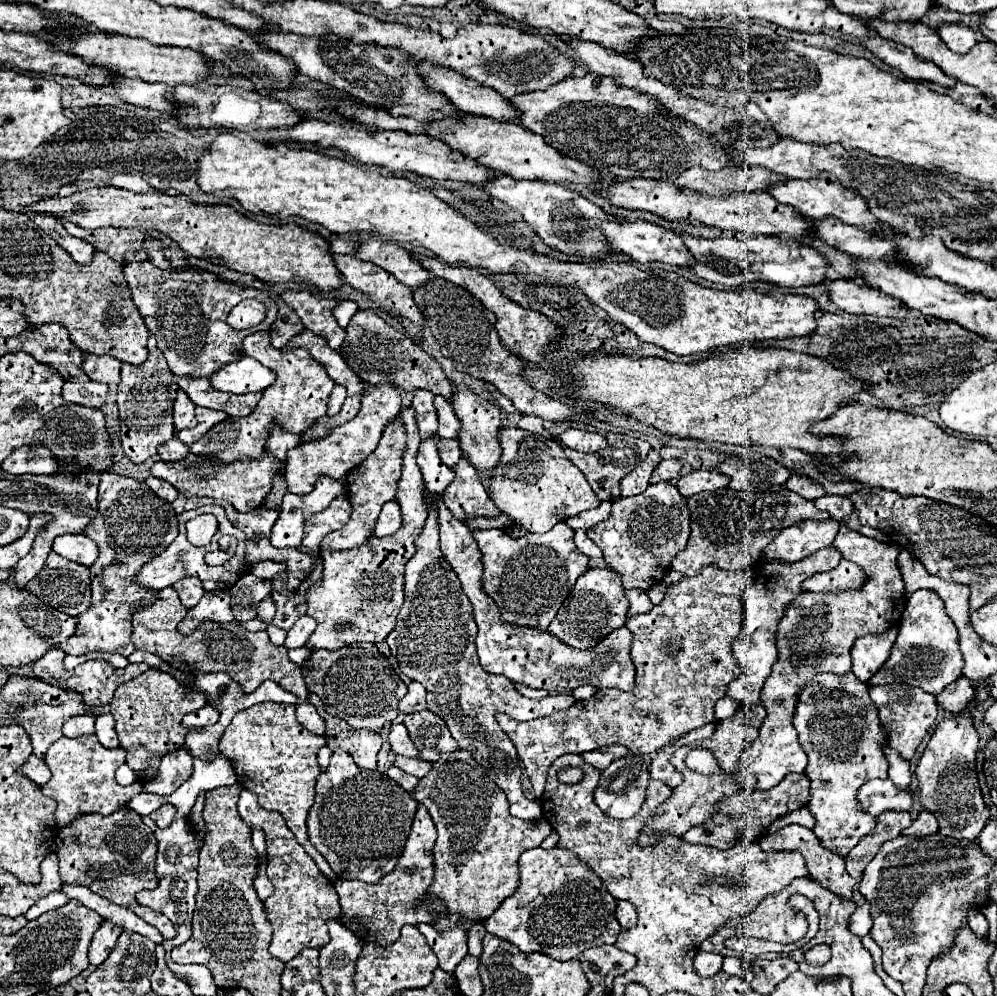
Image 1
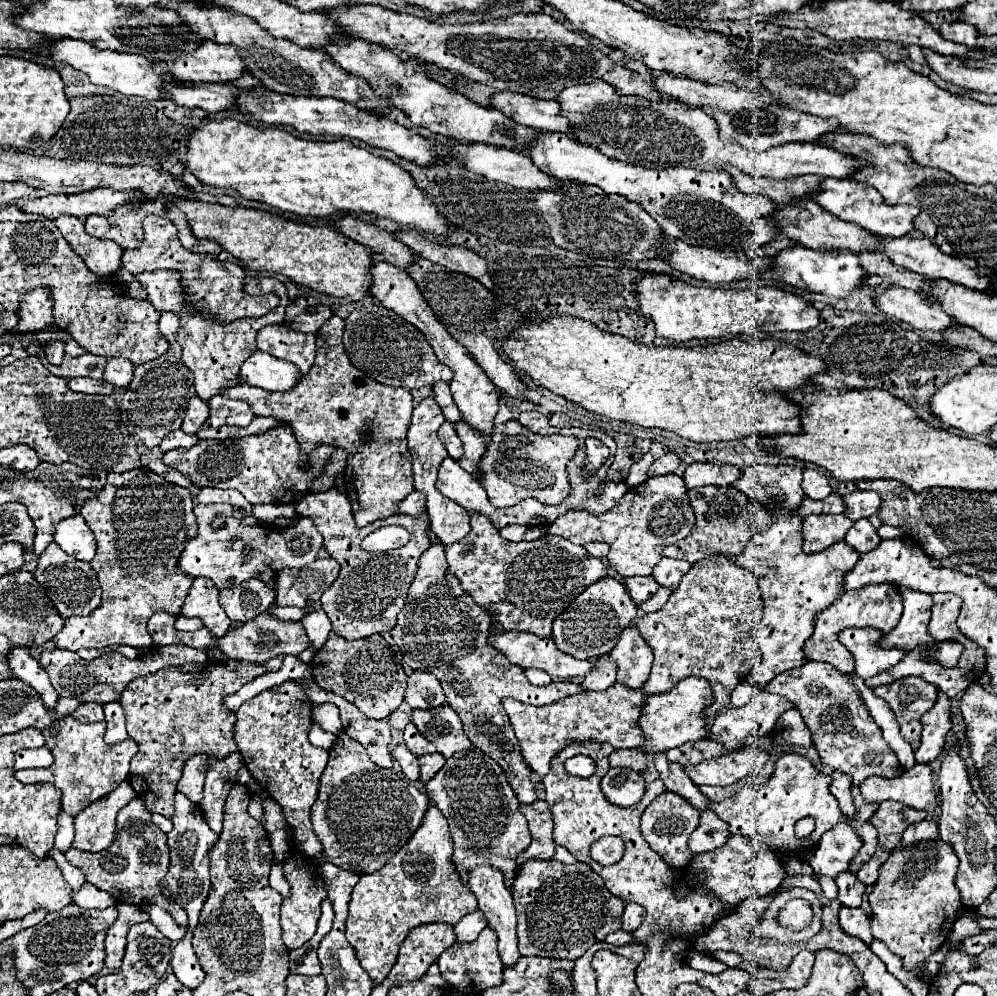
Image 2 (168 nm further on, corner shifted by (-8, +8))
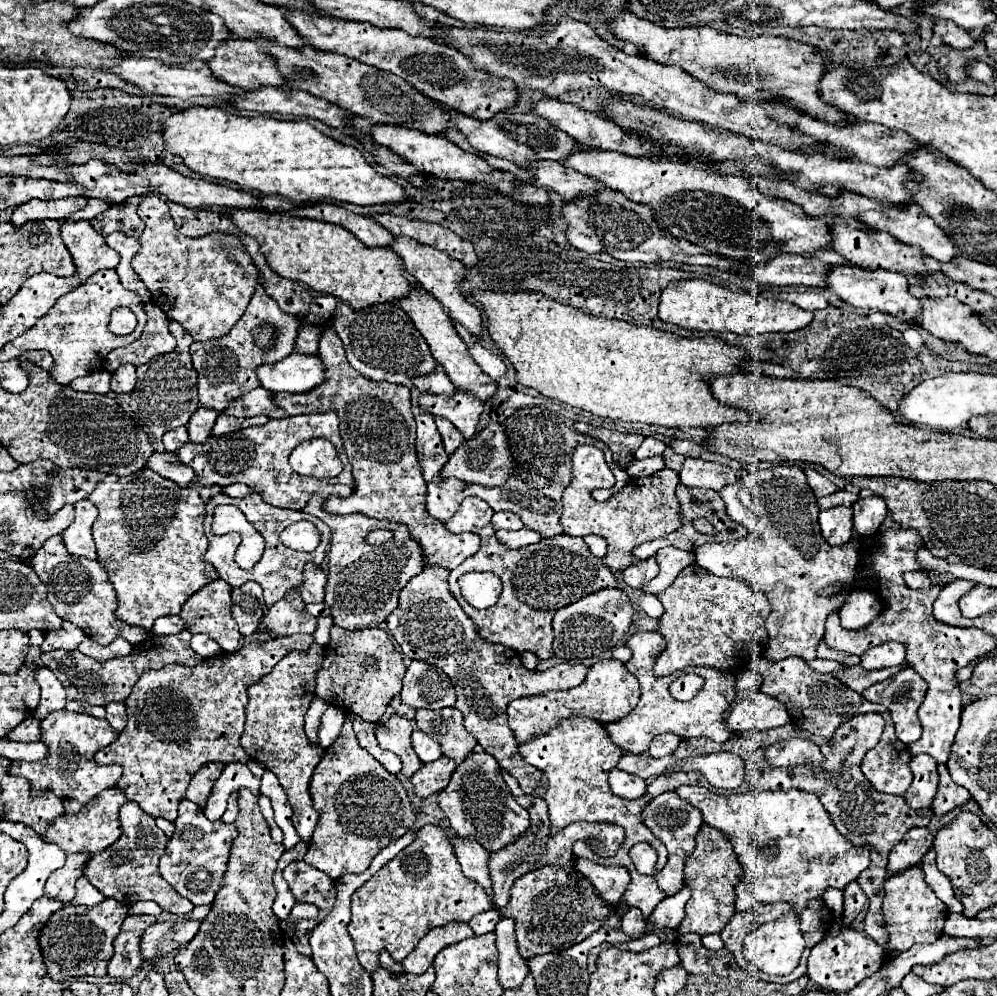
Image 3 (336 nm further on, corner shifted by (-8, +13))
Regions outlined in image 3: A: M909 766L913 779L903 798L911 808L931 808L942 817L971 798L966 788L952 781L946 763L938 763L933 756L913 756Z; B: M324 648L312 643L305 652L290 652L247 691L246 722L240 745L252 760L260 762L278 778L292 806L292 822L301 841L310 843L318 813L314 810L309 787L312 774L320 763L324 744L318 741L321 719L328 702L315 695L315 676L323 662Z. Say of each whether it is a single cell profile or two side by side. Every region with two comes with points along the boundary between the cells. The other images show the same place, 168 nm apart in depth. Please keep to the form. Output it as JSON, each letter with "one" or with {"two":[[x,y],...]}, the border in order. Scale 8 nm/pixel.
{"A":{"two":[[938,763],[936,766],[938,784],[931,807]]},"B":{"two":[[315,695],[304,716],[304,730],[309,739],[319,743]]}}

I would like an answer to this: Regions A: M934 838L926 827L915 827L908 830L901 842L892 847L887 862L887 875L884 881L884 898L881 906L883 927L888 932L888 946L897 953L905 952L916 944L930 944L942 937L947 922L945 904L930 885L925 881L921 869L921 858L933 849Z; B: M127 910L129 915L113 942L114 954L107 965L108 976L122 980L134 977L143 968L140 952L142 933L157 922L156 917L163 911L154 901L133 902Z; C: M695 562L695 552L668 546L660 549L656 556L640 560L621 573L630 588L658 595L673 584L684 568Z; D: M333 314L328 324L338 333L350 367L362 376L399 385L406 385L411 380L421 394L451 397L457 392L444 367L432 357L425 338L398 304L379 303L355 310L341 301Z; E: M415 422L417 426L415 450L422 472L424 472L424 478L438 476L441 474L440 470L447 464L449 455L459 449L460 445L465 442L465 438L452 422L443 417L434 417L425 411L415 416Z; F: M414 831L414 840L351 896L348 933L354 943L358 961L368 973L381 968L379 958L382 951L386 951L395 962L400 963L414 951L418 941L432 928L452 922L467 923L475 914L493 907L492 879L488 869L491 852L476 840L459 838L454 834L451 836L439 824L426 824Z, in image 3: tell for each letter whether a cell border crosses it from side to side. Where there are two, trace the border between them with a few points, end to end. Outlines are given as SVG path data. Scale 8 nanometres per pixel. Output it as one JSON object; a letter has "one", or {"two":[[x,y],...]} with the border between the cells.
{"A":{"two":[[920,863],[909,865],[888,876]]},"B":{"two":[[129,915],[144,913],[155,917]]},"C":{"two":[[656,556],[658,571],[641,589]]},"D":{"two":[[438,365],[433,371],[417,375],[412,380]]},"E":{"two":[[435,417],[433,419],[440,434],[443,448],[449,454]]},"F":{"two":[[451,836],[450,842],[460,868],[467,877],[475,881],[491,897]]}}

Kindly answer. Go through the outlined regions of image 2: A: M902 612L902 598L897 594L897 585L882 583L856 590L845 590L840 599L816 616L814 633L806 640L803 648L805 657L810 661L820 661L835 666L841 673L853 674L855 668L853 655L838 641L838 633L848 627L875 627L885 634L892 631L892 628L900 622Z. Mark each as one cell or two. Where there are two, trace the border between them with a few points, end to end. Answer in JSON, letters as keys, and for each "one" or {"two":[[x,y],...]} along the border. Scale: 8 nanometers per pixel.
{"A":"one"}

